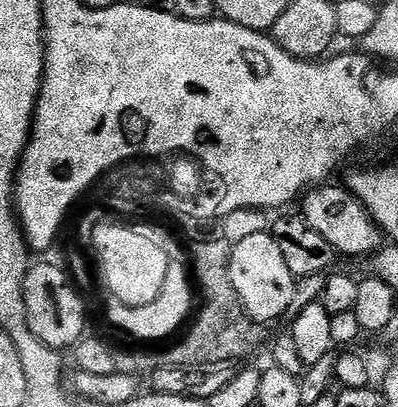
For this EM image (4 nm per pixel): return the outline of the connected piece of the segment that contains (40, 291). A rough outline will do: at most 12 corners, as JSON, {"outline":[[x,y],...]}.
{"outline":[[35,263],[22,293],[28,326],[70,350],[87,331],[81,294],[54,264]]}

